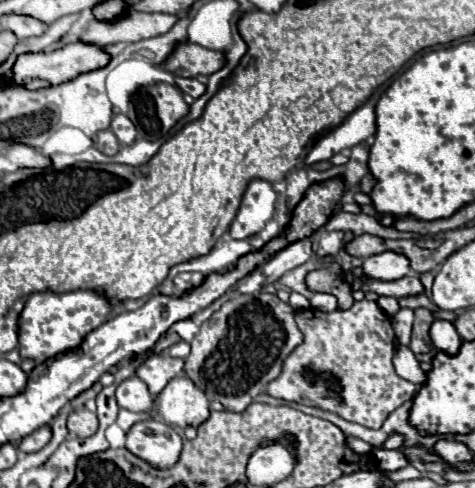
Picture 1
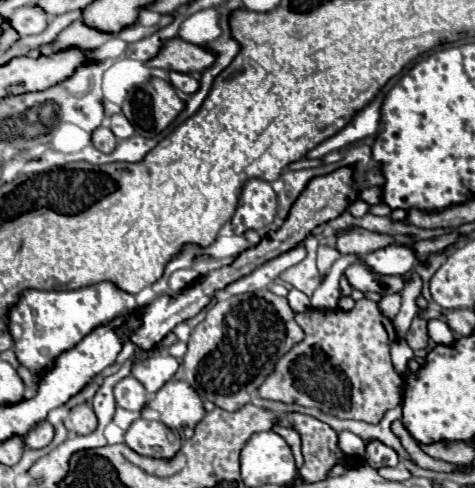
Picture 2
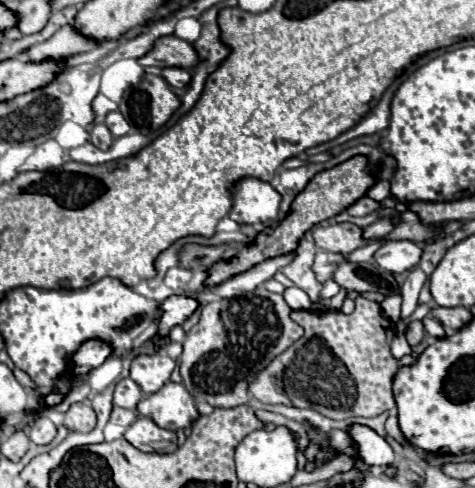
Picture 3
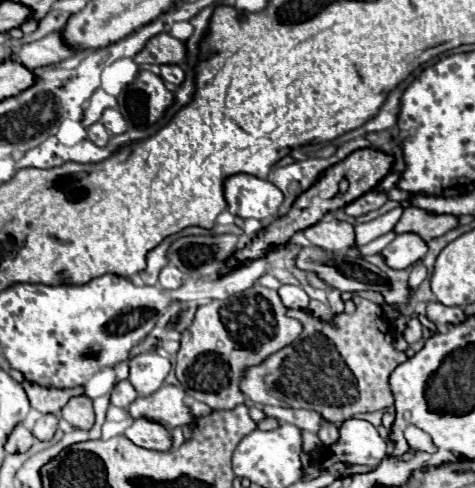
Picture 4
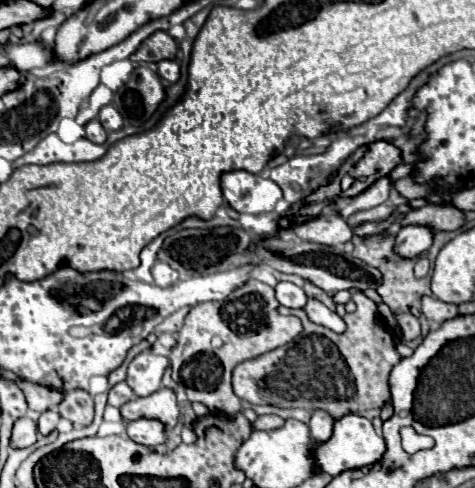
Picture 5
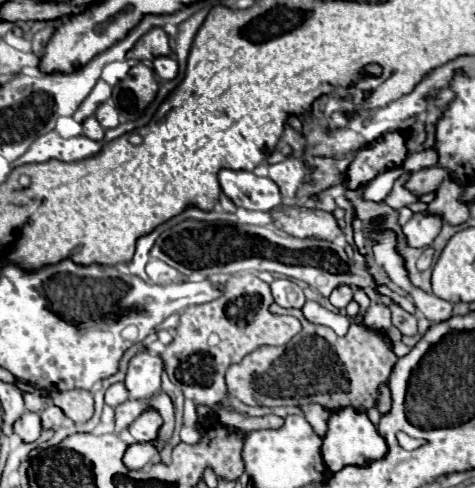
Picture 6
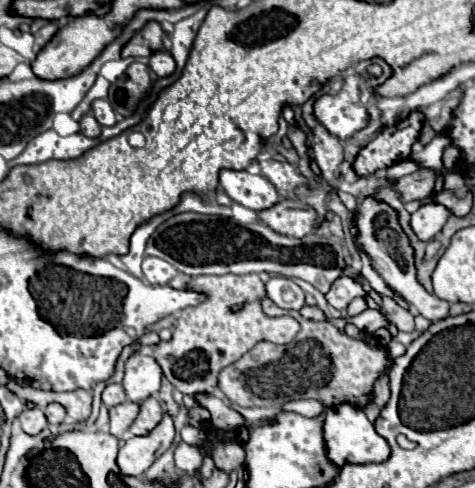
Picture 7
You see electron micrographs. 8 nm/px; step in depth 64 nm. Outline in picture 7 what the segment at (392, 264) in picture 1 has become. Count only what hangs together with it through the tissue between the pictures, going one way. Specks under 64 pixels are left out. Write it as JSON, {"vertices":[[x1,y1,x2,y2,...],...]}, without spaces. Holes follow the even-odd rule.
{"vertices":[[436,202,422,204,412,214,412,228,420,240,432,240,436,234,440,234,448,216,450,216,450,210,442,204,436,204]]}

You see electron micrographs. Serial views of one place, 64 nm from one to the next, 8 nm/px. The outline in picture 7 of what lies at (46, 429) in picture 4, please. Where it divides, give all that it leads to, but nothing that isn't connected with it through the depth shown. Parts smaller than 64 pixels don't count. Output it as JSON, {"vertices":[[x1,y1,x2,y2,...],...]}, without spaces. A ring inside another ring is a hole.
{"vertices":[[48,404,44,408,44,414,48,416,48,422,52,422,52,424,62,424,66,418,66,410,62,404]]}

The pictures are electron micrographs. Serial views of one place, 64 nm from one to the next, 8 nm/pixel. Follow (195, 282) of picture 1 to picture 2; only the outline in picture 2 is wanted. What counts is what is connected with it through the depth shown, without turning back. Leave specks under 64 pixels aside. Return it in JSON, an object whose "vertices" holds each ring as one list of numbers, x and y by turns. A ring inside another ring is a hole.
{"vertices":[[188,268,188,270,176,270,176,272,172,272,172,276,170,276,170,280,168,280,168,288,170,288,172,292,182,292,182,290,184,290,186,286,190,286,196,278,198,278,198,272,192,270,192,268]]}

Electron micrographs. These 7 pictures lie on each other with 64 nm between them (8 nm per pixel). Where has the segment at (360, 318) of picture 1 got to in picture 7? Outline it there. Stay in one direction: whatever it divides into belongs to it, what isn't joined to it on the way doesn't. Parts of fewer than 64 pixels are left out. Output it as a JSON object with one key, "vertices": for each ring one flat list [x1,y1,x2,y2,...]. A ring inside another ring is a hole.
{"vertices":[[262,298,262,310,266,316,292,316,300,324,300,332,294,342,286,346,256,344,240,360,232,362,218,376,218,388,224,396,238,406,282,406,290,400,314,398,326,408,334,408,342,402,362,408,372,400,372,386,378,376,390,368,388,352,376,344,376,340,362,342,348,338,330,322,306,320,296,310,284,312,270,298]]}

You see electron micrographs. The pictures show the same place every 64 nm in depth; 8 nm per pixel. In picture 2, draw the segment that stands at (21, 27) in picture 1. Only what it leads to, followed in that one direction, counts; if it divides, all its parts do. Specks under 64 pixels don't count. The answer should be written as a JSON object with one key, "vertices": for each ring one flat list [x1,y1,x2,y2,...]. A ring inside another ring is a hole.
{"vertices":[[22,6,8,18,8,22,20,36,30,36,40,34,48,26,48,14,40,6]]}

